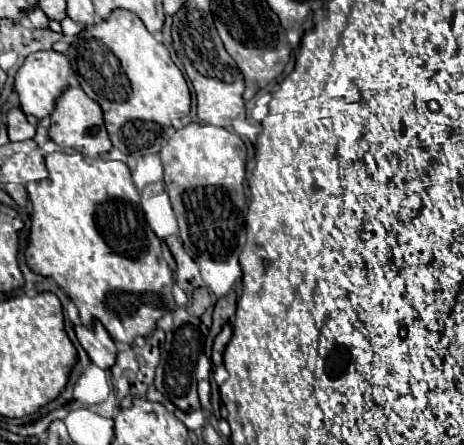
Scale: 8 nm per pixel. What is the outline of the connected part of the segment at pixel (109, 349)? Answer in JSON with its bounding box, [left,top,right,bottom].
[76,321,116,369]

